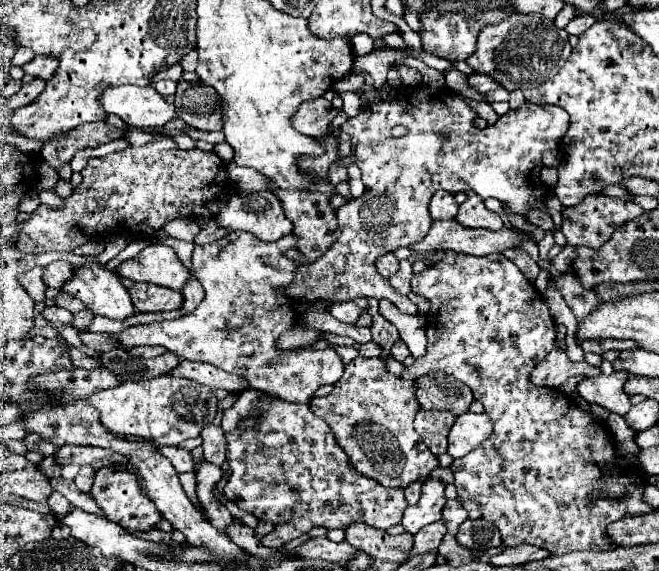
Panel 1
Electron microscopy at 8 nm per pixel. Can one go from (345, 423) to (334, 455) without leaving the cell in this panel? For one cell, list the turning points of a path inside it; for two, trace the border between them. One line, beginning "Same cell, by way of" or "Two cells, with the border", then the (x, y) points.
Two cells, with the border (310, 407), (314, 416), (322, 418), (322, 420), (326, 421), (326, 424), (330, 425), (338, 444), (346, 451), (354, 468), (357, 468), (368, 477)

